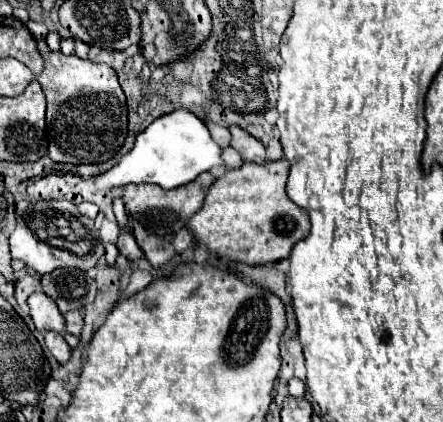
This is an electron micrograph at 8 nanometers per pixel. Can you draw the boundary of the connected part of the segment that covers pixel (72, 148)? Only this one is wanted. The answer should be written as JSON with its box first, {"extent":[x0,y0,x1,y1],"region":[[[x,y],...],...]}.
{"extent":[37,39,127,163],"region":[[[39,39],[39,53],[45,61],[43,73],[37,77],[47,97],[47,133],[49,133],[49,157],[57,163],[103,163],[111,159],[127,137],[127,105],[123,89],[117,81],[117,73],[105,63],[93,63],[79,59],[77,55],[63,55],[51,51],[45,39]]]}

